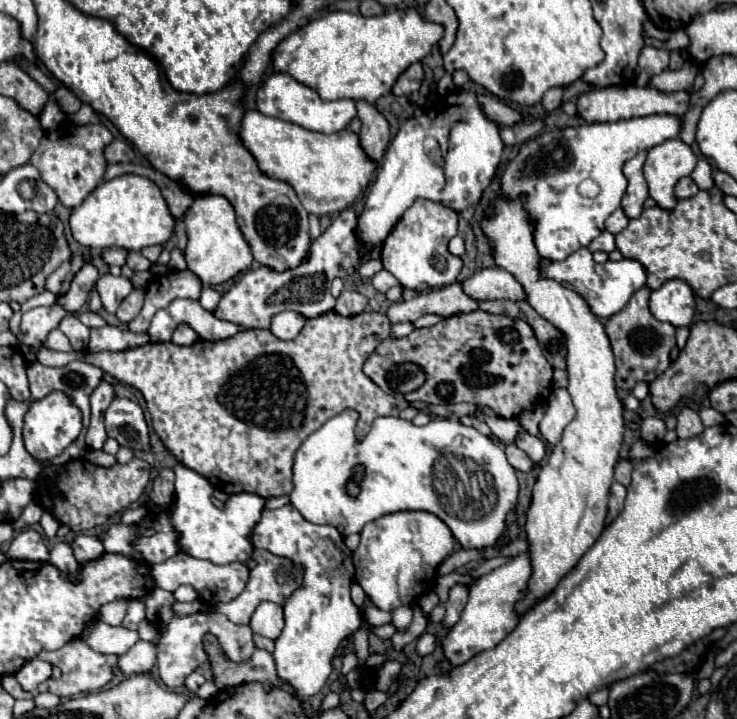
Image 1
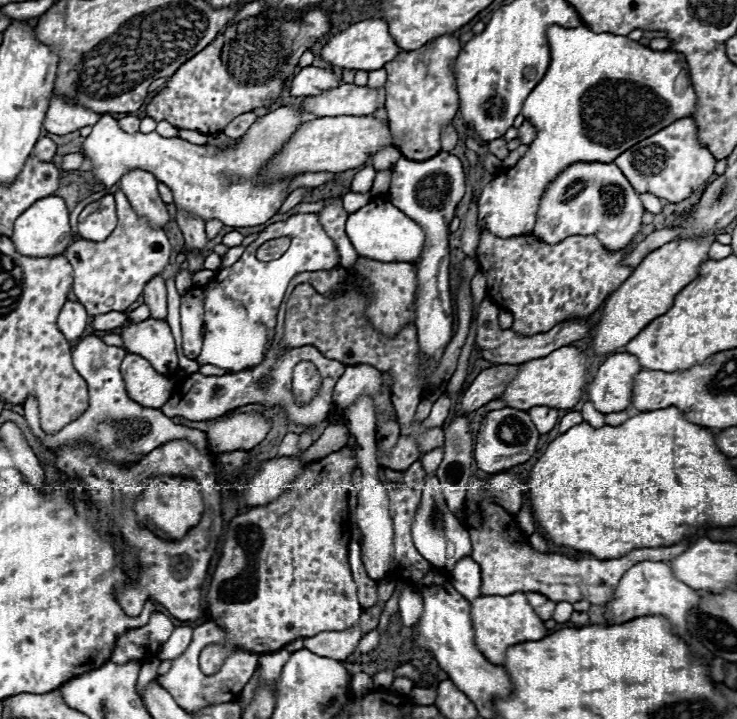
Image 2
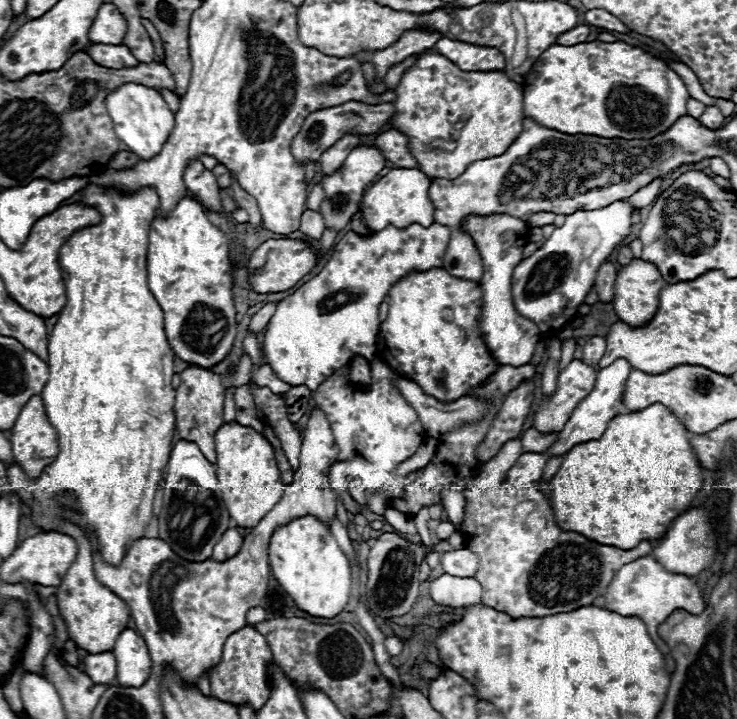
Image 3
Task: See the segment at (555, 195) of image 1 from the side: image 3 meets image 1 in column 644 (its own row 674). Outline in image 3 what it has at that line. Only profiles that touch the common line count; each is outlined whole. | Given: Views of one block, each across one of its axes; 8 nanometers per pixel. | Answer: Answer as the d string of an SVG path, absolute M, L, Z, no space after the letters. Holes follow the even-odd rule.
M126 628L112 648L116 656L116 682L120 686L140 688L150 678L150 654L142 636Z

